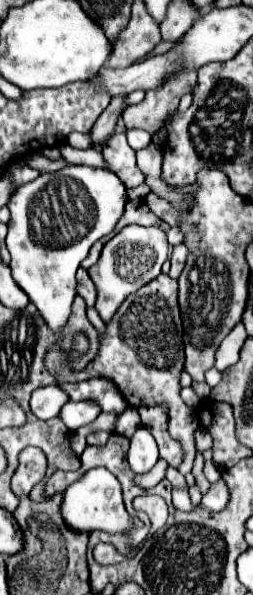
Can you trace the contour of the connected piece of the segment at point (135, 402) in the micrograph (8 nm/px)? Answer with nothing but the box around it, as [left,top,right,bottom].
[45,274,199,474]

